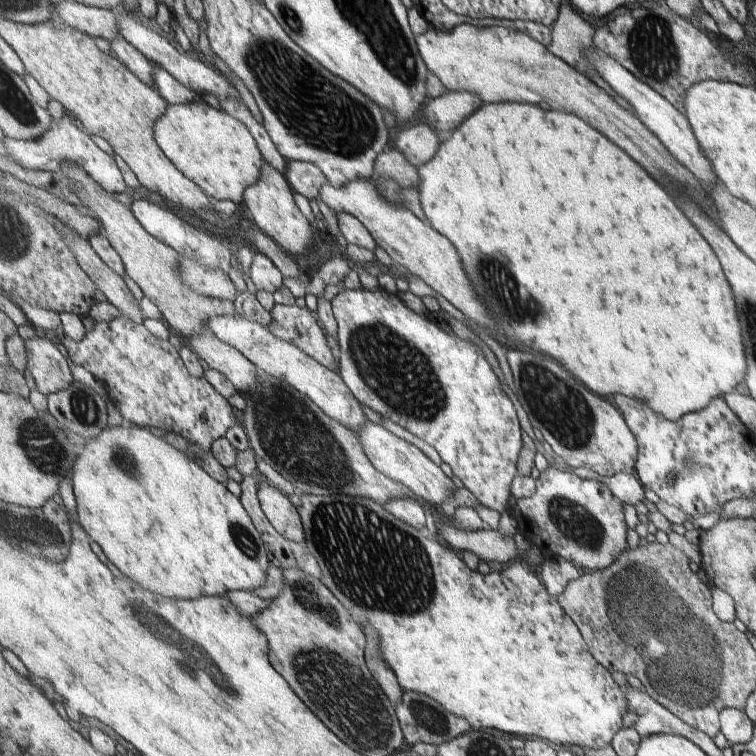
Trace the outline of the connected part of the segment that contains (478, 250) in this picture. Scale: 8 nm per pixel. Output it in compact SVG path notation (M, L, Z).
M513 102L484 104L476 113L466 118L463 124L456 128L448 139L441 141L441 146L439 146L439 150L435 153L435 158L431 162L427 162L425 166L418 166L417 169L420 177L420 187L417 189L420 195L420 205L428 222L435 230L444 234L457 246L457 250L461 252L461 260L465 262L465 272L469 274L469 280L473 282L473 286L477 290L477 296L483 302L487 302L489 310L493 310L493 318L497 318L497 326L501 328L499 332L507 336L507 338L519 342L521 346L527 346L531 351L541 352L555 359L569 372L573 372L577 378L581 378L581 382L585 382L585 386L589 386L594 393L601 396L624 394L629 398L641 399L659 414L664 414L667 418L673 420L677 420L681 416L685 416L685 414L705 410L716 398L736 391L737 384L745 382L745 378L749 374L749 364L748 347L745 346L744 340L744 328L741 326L740 310L737 307L736 295L733 294L732 283L729 282L728 275L725 274L725 268L721 264L717 252L713 250L713 246L709 244L708 239L701 234L701 230L697 230L696 223L677 206L677 202L668 193L668 190L661 183L658 183L632 155L617 146L616 142L611 142L607 136L603 136L601 131L598 131L592 124L585 122L585 119L565 111L543 112L543 108L531 106L531 104L513 104Z

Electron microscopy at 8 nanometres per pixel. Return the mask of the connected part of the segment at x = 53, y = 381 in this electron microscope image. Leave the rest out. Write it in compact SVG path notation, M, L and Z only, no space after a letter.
M40 331L34 338L26 340L28 370L36 383L35 388L47 397L65 390L74 381L71 370L69 370L69 360L65 359L65 356L59 352L53 343L52 335L44 335Z

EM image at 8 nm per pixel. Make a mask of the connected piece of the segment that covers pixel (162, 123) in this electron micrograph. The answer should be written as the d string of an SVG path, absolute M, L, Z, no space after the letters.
M213 101L169 105L169 112L157 122L157 142L173 164L217 200L245 202L245 190L259 182L265 157L251 130Z

